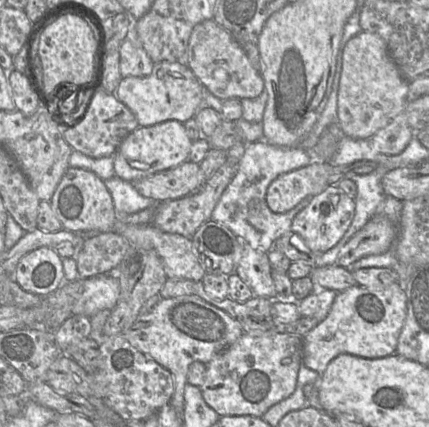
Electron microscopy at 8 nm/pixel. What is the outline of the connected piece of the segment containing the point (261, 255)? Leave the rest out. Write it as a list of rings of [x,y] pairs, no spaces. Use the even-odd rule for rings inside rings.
[[[243,245],[242,257],[235,273],[251,288],[255,296],[274,300],[278,293],[272,278],[272,267],[265,252]]]

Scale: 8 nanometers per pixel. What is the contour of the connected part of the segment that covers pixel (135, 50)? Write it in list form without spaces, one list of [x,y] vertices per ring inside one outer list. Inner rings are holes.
[[[134,24],[127,37],[121,42],[120,73],[125,77],[146,77],[152,73],[154,62],[135,38]]]

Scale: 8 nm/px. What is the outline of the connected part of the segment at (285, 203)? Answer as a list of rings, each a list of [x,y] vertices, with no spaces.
[[[312,161],[309,165],[278,176],[270,183],[266,203],[274,213],[287,213],[303,199],[322,193],[328,186],[318,173],[323,161]]]

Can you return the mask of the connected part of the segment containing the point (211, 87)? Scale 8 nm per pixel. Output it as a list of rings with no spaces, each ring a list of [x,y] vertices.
[[[214,19],[205,20],[193,28],[187,52],[177,61],[188,65],[202,85],[221,100],[256,98],[265,90],[264,79],[250,63],[245,50]]]

